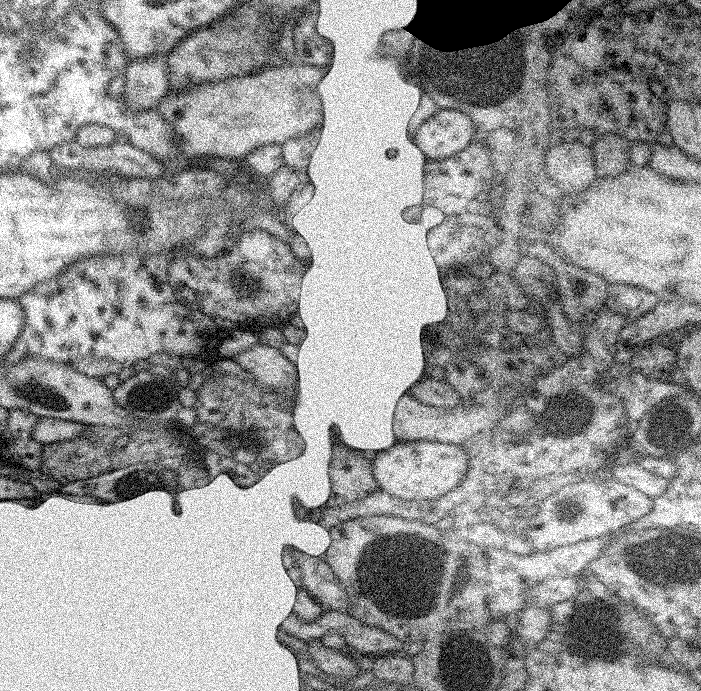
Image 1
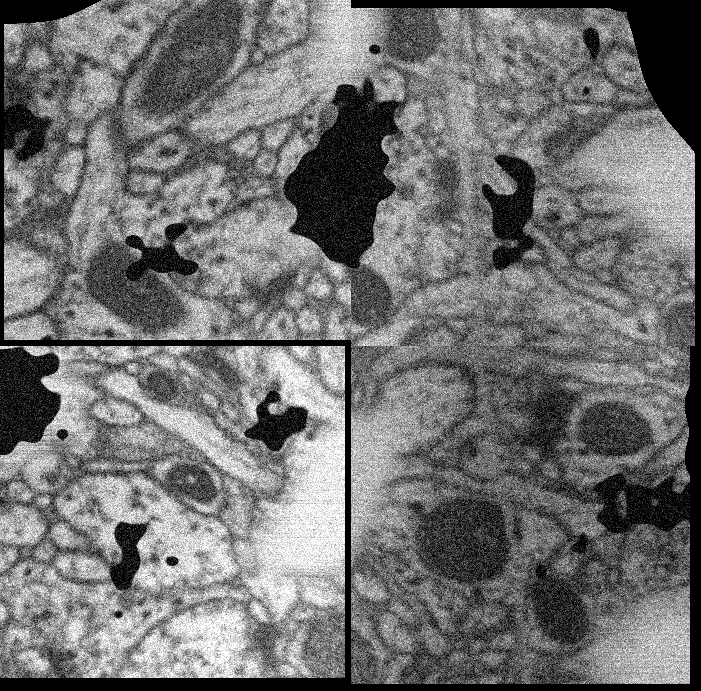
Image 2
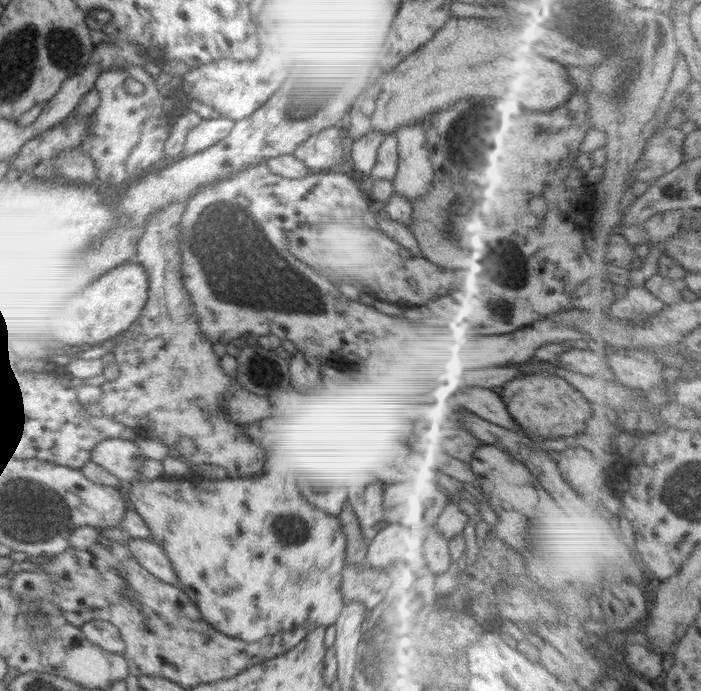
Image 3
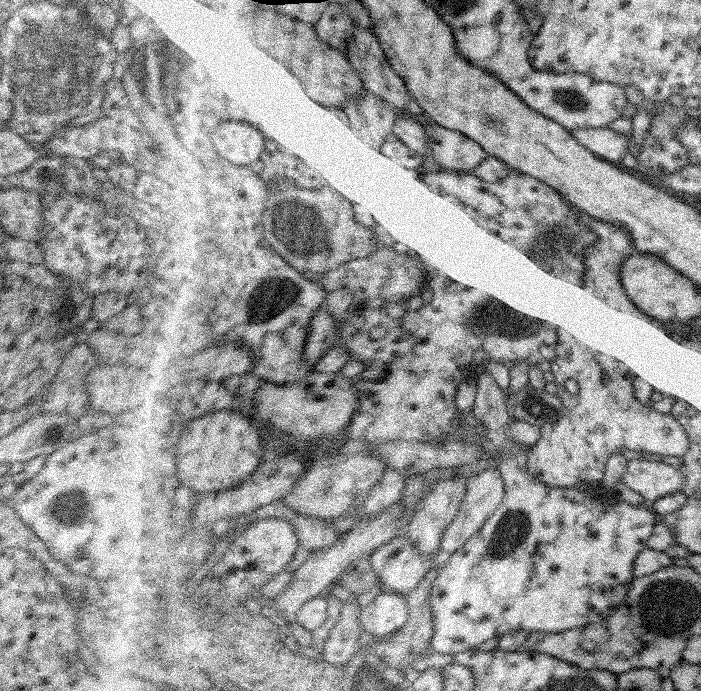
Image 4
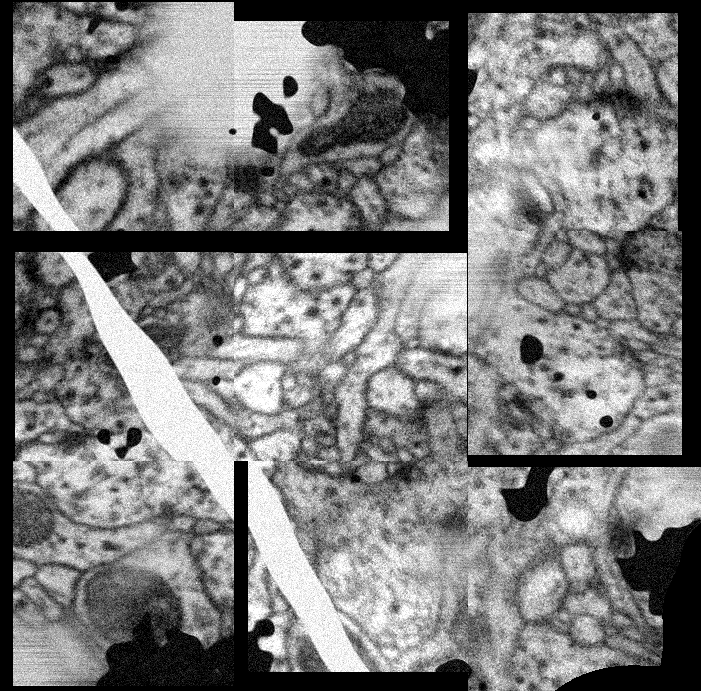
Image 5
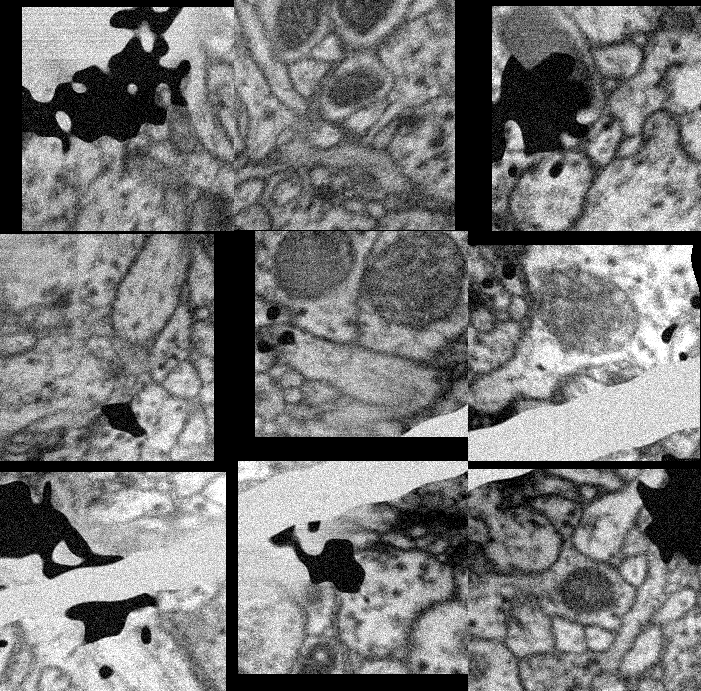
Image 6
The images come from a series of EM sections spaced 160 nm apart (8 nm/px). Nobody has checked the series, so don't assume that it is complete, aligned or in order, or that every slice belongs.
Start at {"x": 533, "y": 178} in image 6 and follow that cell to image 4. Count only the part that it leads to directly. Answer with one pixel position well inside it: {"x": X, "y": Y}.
{"x": 653, "y": 285}

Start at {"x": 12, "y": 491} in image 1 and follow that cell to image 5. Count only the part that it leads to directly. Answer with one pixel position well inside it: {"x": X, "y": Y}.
{"x": 22, "y": 421}

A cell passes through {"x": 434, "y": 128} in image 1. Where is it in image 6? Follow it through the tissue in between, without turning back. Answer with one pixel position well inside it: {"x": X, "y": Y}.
{"x": 226, "y": 27}

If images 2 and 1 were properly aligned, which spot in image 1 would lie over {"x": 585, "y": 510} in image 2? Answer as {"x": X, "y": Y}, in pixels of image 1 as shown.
{"x": 522, "y": 580}

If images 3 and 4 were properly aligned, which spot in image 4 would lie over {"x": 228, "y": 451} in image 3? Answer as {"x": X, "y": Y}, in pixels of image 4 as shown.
{"x": 562, "y": 466}

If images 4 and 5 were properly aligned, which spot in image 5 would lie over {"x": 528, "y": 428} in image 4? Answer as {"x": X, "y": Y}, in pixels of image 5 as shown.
{"x": 189, "y": 346}

